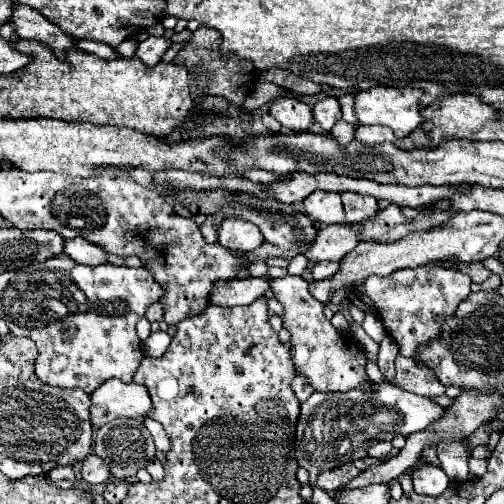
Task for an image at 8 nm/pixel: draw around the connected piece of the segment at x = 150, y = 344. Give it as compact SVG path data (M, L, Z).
M164 331L152 333L152 335L144 341L144 353L146 353L146 357L150 357L150 359L160 359L160 357L164 357L170 341L172 341L172 337L170 337L168 333L164 333Z

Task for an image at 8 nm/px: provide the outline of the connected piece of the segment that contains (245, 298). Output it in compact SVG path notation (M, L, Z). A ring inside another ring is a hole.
M248 277L236 281L216 281L212 285L210 305L220 307L236 307L236 305L250 305L254 299L262 297L268 289L268 281L264 277Z

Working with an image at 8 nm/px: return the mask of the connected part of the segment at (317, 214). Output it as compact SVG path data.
M316 191L302 201L302 207L308 213L308 217L312 217L324 225L334 225L334 223L344 221L342 201L340 201L340 195L336 195L336 193Z

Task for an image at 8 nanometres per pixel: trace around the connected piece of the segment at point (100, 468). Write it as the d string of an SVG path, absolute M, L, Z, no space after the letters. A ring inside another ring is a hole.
M90 453L84 463L82 463L82 479L88 481L88 483L106 483L112 475L108 471L108 463L106 461L100 461L100 457L94 457L94 453Z

